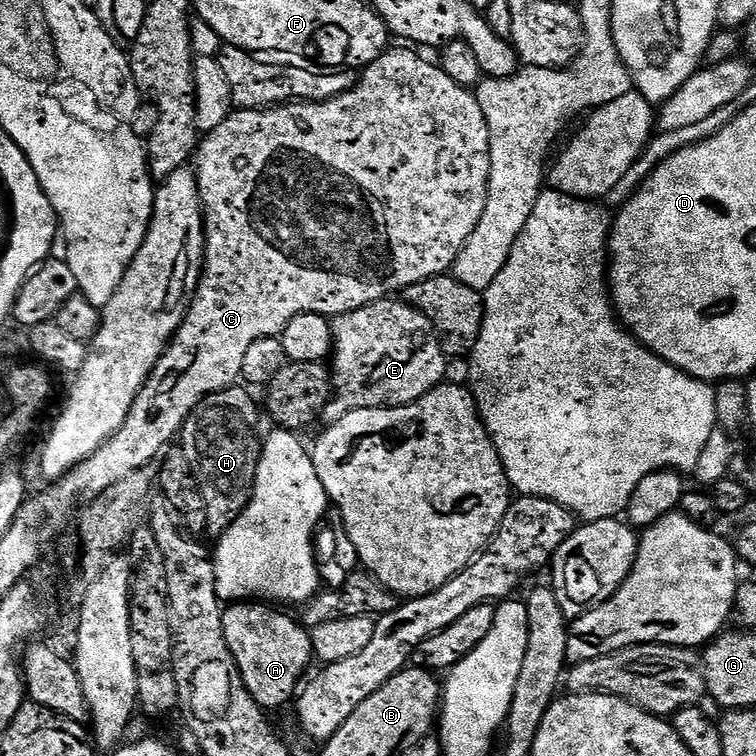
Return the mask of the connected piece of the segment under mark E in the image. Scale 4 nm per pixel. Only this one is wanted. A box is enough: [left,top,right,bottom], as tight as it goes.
[324,298,449,421]

